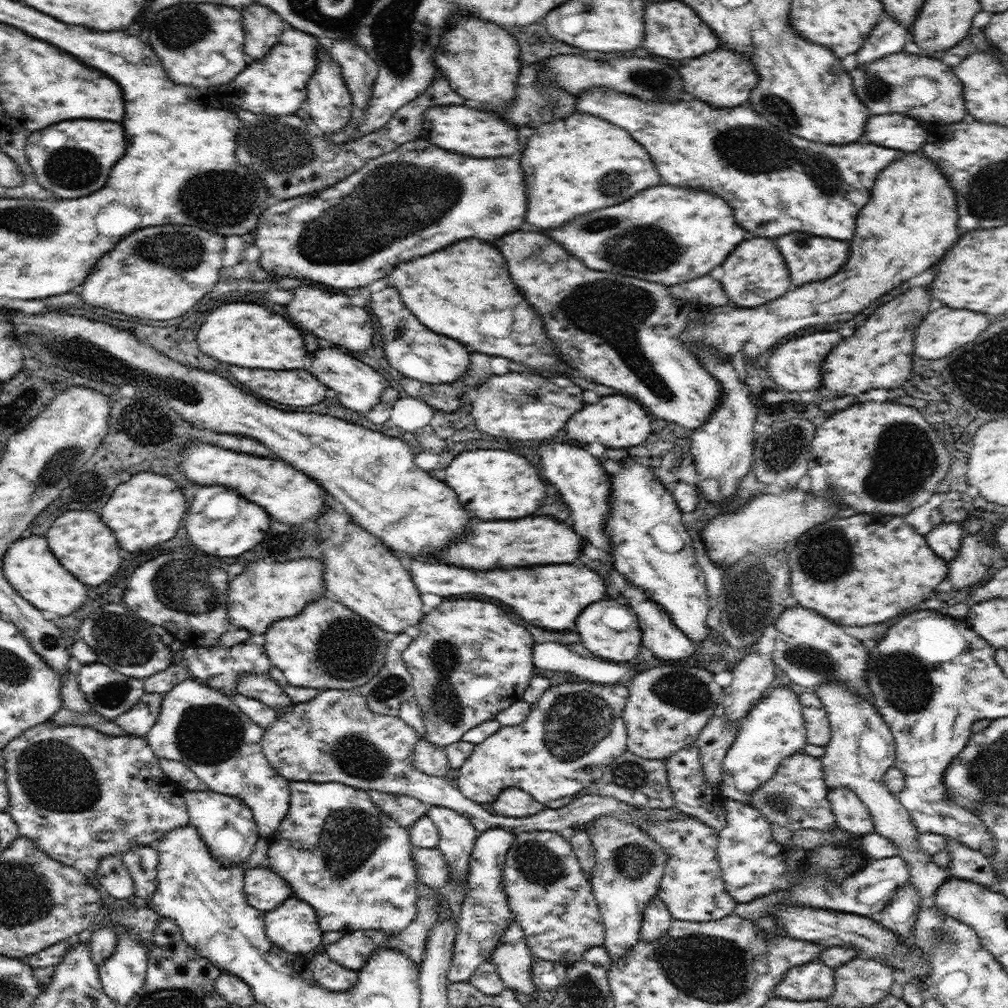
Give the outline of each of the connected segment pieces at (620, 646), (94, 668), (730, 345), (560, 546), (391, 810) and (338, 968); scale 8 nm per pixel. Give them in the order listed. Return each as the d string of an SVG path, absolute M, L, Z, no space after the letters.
M600 600L596 604L590 604L576 622L576 630L582 636L584 646L602 660L614 660L614 662L628 662L638 656L638 648L642 646L642 630L638 626L636 614L632 608L614 604L610 600Z
M98 660L83 664L78 684L92 711L109 721L128 712L146 692L144 679L124 676Z
M904 154L878 174L870 202L858 216L856 234L852 238L852 258L844 264L844 270L828 280L810 282L786 292L780 300L772 300L770 308L768 304L740 310L736 306L712 308L700 324L688 322L686 336L682 336L684 344L693 353L696 350L690 346L698 342L700 346L714 346L716 352L726 358L736 352L754 358L780 338L802 328L836 322L838 318L850 320L894 286L928 270L956 240L958 212L954 188L950 188L948 180L938 172L938 164L932 164L932 160L926 160L922 154Z
M526 516L522 520L474 520L472 534L462 542L452 544L446 550L448 564L472 570L492 570L492 568L522 568L532 564L572 564L580 548L586 544L572 526L550 518L550 516Z
M367 791L374 804L390 815L404 828L409 828L422 816L426 815L426 803L406 795L395 795L389 792Z
M325 951L314 955L309 961L309 967L314 980L326 990L344 992L359 980L358 971L344 968L342 964L334 962Z

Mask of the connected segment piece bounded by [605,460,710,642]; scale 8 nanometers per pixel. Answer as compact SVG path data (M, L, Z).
M626 460L622 470L610 476L609 481L611 482L609 500L611 509L605 526L614 548L614 556L612 556L614 568L624 576L625 580L629 580L636 588L643 590L650 600L659 604L684 635L690 638L690 641L702 642L710 633L706 623L710 607L708 607L704 572L694 556L692 539L682 525L682 511L676 504L673 494L656 478L650 467L640 466L636 460Z

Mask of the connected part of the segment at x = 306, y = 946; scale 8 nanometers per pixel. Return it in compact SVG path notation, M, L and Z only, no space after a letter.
M290 896L265 914L266 936L286 952L305 955L322 944L323 932L317 918L310 904Z

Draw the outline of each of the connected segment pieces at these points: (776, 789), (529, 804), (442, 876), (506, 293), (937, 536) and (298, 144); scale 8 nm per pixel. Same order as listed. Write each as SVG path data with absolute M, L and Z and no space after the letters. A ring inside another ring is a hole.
M804 752L796 753L782 760L770 781L753 792L749 805L759 810L768 823L779 824L792 832L799 828L832 832L837 822L827 799L828 791L822 761Z
M518 788L503 790L490 806L493 807L494 815L516 818L535 815L546 807L531 794Z
M413 847L413 861L417 876L423 884L437 889L450 882L448 863L437 847Z
M478 238L474 240L462 240L450 248L444 248L440 252L434 252L430 256L422 256L418 260L396 264L392 274L388 276L390 286L394 286L406 308L432 332L446 334L448 338L454 338L462 344L468 344L472 352L484 352L490 356L504 356L508 360L532 366L532 368L546 368L546 370L560 370L564 372L564 364L560 362L556 348L552 348L550 340L544 334L542 320L534 312L534 308L524 300L524 296L516 290L508 276L508 266L504 256L488 242L482 242Z
M940 523L936 525L932 532L928 532L926 540L930 544L930 548L936 552L940 558L949 563L960 550L962 539L966 535L967 530L958 524Z
M437 68L433 83L420 96L402 106L380 129L374 129L363 137L346 141L336 147L330 146L324 137L316 137L308 131L308 125L296 115L262 116L248 110L240 110L238 116L244 122L244 130L238 138L236 158L240 164L258 172L266 182L271 197L297 199L298 196L315 192L338 184L347 176L357 172L366 162L392 152L397 146L416 140L422 128L424 113L431 106L468 104L466 99L456 94L449 85L441 68Z

